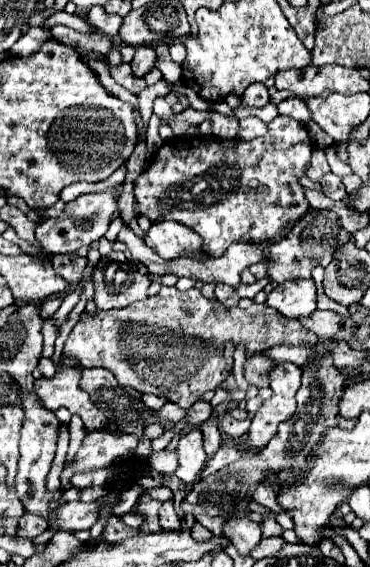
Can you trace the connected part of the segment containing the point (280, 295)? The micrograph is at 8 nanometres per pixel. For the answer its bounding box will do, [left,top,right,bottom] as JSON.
[266,280,316,318]

